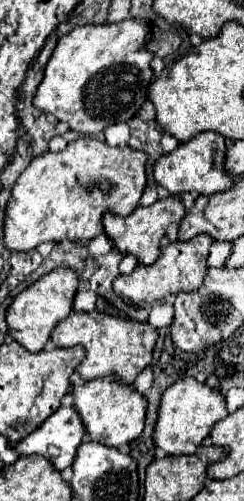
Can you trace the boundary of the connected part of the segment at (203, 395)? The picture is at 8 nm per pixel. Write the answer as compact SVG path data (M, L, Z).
M182 378L162 394L158 422L154 430L154 444L162 448L166 454L190 456L198 450L202 440L210 434L212 426L226 416L228 416L226 400L220 394L220 390L206 386L198 382L196 378Z

